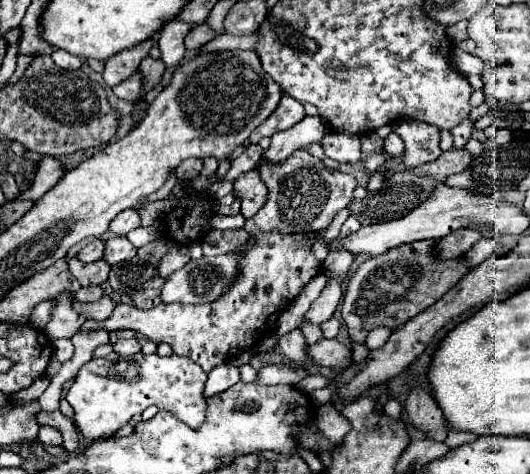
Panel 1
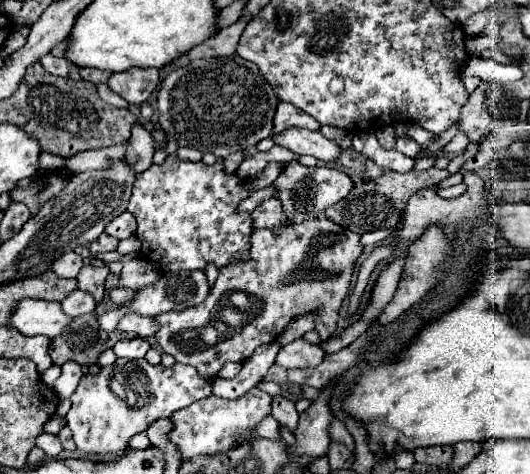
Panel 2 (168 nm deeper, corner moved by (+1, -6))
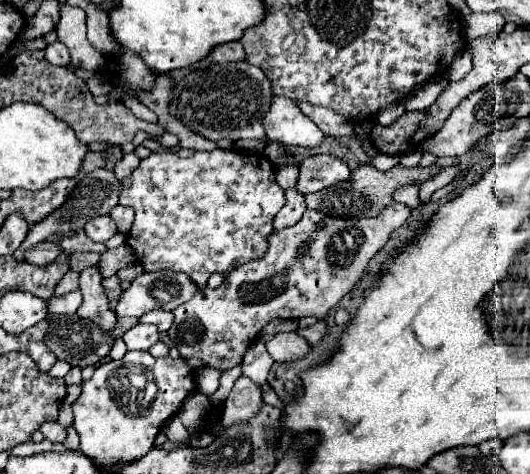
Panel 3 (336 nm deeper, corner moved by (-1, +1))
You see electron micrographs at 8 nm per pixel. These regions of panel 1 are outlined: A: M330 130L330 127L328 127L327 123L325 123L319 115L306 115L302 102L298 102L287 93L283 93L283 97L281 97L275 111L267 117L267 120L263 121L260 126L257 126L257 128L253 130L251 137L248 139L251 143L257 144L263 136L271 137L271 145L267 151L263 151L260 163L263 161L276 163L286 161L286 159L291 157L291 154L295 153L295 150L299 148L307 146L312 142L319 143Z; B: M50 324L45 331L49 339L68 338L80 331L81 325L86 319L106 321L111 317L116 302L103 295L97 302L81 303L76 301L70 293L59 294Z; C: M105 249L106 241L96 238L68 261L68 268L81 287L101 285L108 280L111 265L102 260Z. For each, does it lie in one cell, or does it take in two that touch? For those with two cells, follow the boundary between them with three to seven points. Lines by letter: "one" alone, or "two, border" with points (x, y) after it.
A: two, border (306, 115), (286, 129), (269, 136)
B: two, border (72, 296), (71, 306), (86, 318)
C: two, border (76, 257), (86, 262), (101, 259)

